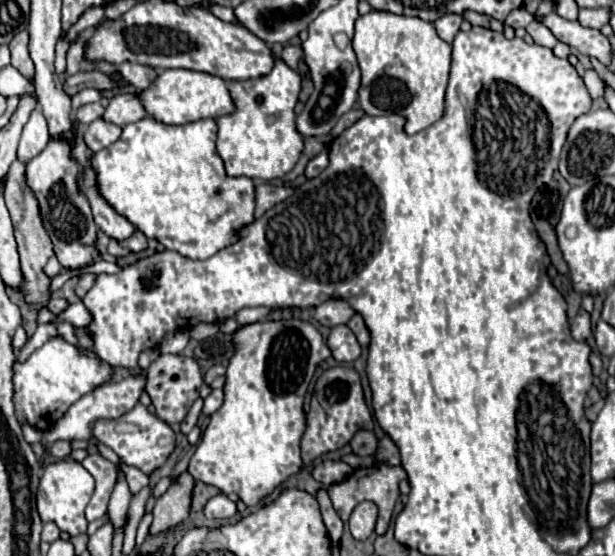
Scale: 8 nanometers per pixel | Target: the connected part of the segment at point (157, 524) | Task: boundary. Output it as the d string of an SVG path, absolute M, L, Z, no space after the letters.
M182 472L176 482L156 500L154 506L154 522L150 526L150 534L164 532L188 518L190 512L190 500L192 500L192 488L196 480L188 474Z

